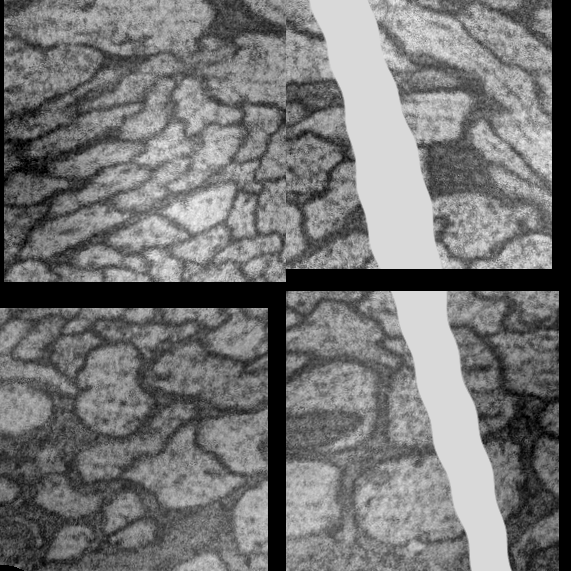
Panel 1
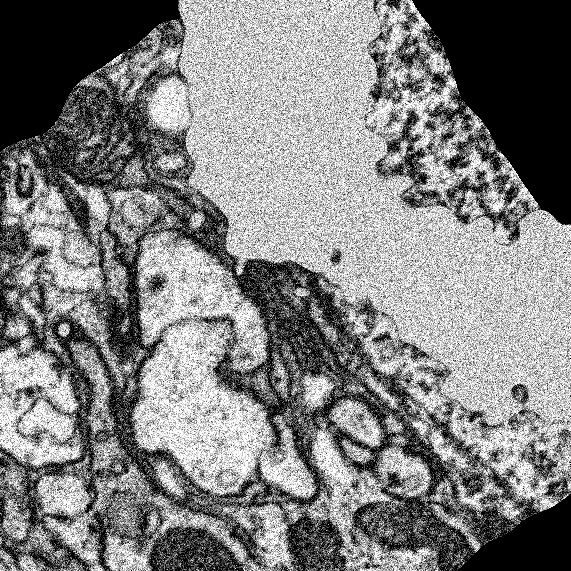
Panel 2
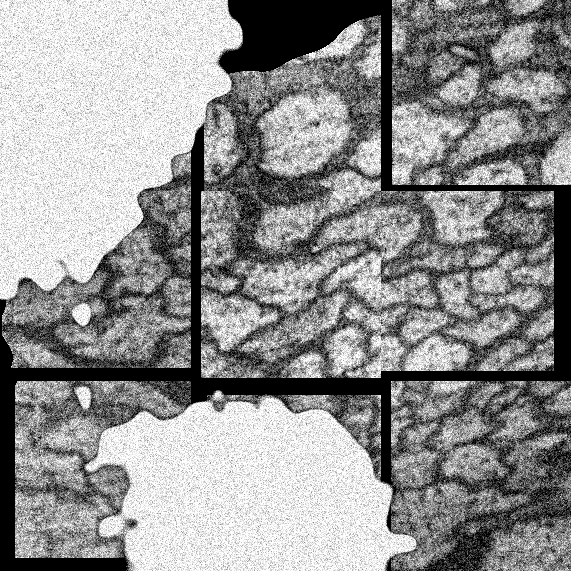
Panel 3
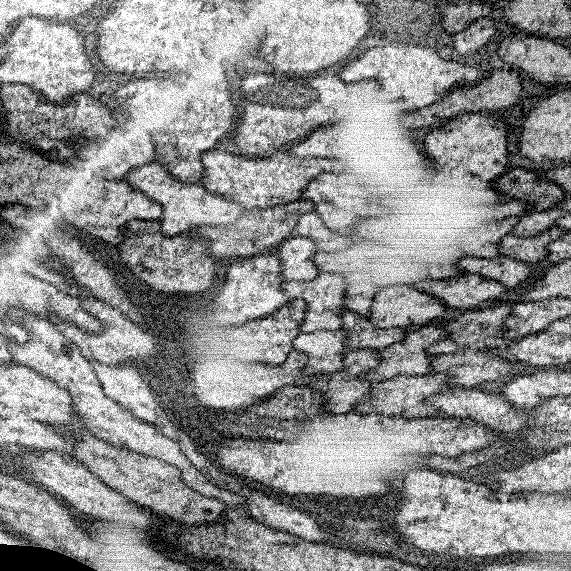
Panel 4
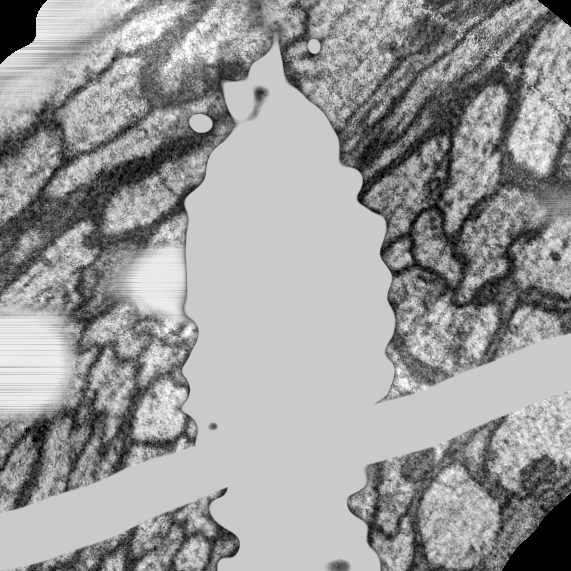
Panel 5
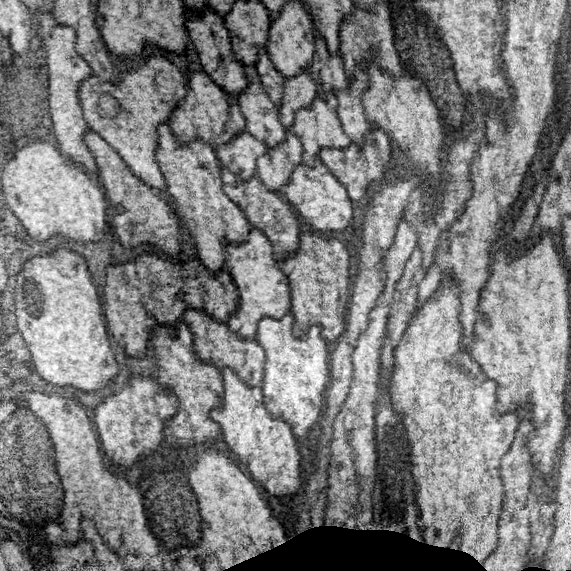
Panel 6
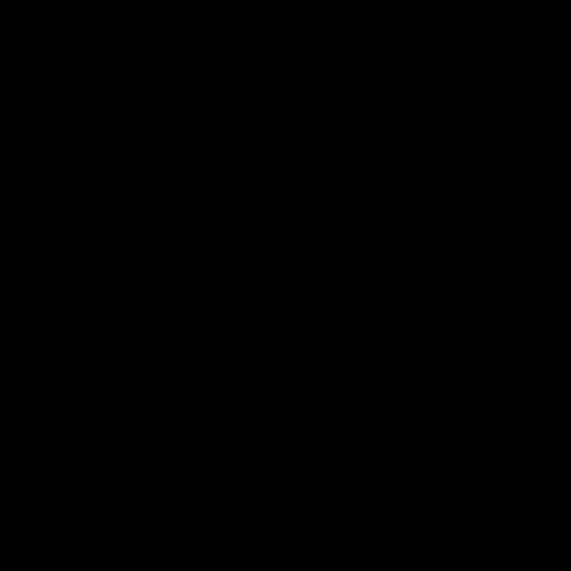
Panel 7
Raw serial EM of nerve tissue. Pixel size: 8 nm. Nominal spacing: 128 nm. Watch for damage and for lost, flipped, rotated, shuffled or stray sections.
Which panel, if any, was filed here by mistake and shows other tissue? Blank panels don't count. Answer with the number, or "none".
2

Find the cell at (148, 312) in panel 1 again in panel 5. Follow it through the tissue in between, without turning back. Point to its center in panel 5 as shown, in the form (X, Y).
(197, 516)

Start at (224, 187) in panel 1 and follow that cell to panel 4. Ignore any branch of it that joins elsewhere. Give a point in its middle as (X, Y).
(399, 307)

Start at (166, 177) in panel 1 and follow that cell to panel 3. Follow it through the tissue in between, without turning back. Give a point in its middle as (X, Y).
(511, 349)

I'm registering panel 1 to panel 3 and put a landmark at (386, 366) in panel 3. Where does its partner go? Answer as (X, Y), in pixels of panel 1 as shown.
(233, 215)

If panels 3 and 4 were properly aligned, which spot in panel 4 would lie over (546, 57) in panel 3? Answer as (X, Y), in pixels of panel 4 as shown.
(537, 33)

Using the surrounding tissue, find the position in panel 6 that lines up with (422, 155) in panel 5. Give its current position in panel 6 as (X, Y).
(310, 425)

